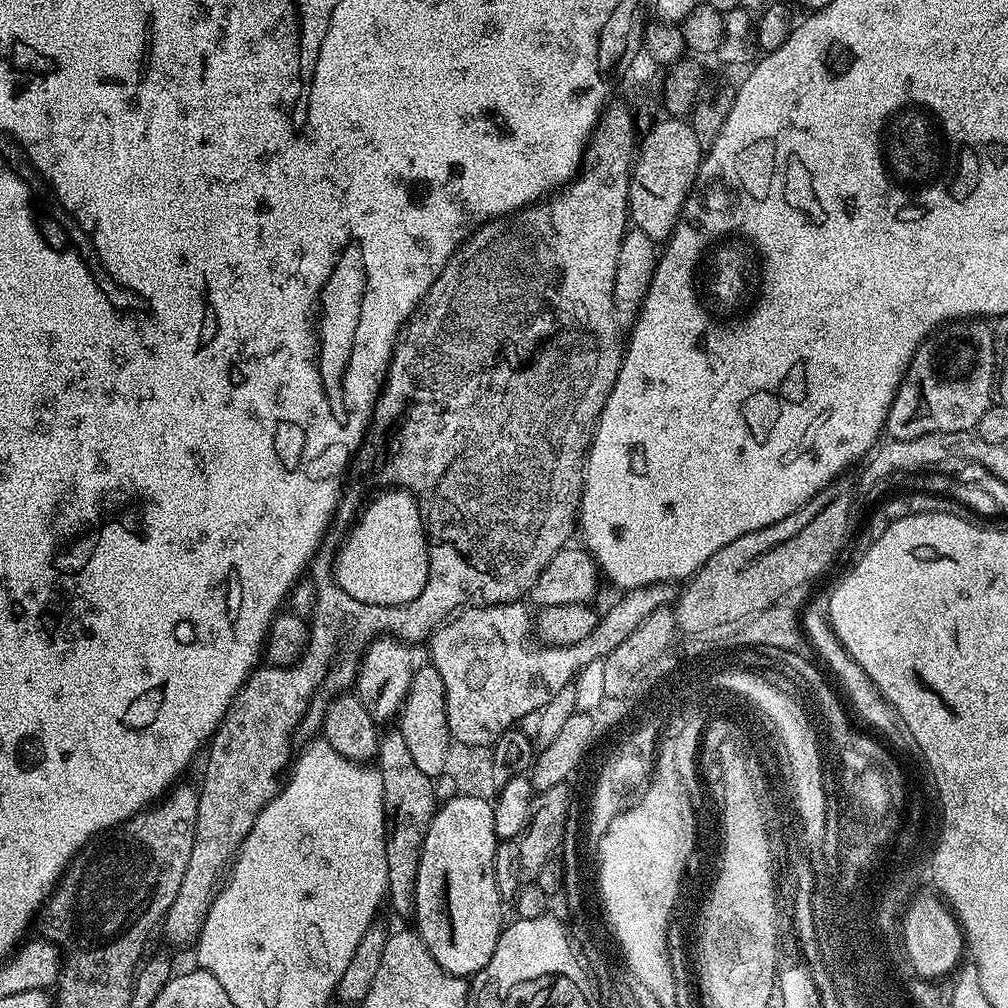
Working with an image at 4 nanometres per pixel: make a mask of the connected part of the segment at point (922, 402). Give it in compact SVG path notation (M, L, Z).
M961 318L937 327L922 341L888 411L886 432L891 439L922 438L922 434L950 430L970 432L975 429L978 418L982 418L994 402L994 387L998 378L998 355L994 348L996 336L988 324L991 323L984 318Z

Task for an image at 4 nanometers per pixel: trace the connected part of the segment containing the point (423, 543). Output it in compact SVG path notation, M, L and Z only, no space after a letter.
M408 490L398 491L402 492L380 492L372 501L369 499L355 517L354 523L347 529L336 553L334 563L336 585L346 590L350 598L358 598L358 602L378 606L405 604L416 600L428 581L430 540L426 535L426 520L420 511L420 505L416 503L415 495Z

